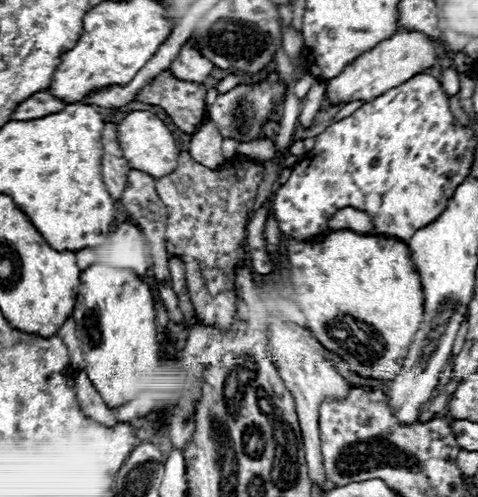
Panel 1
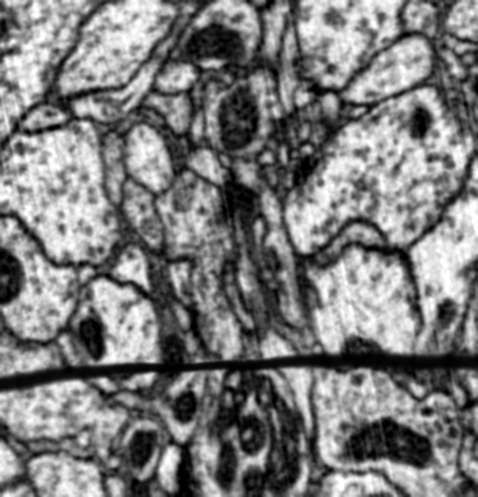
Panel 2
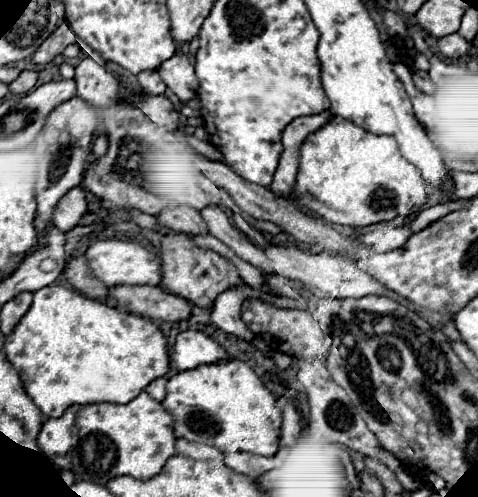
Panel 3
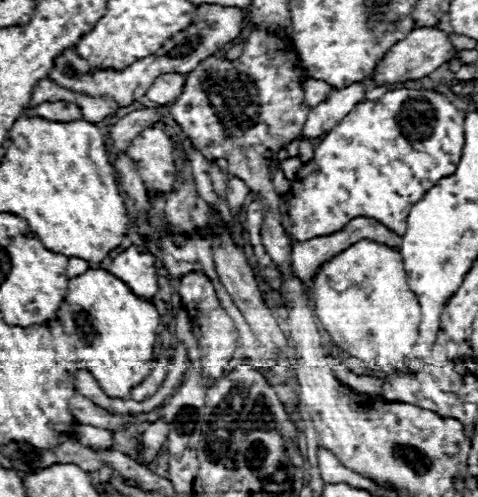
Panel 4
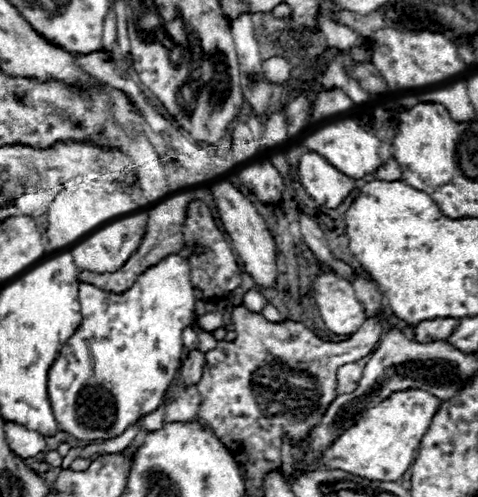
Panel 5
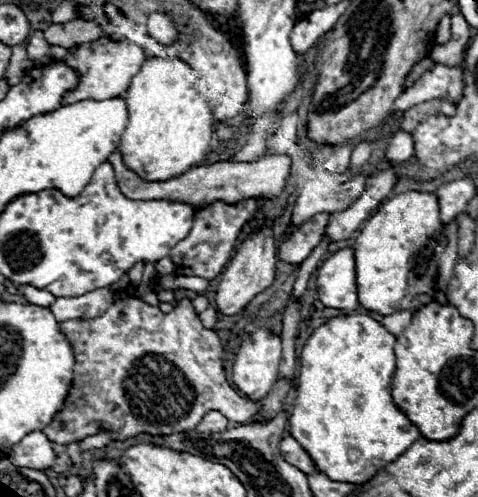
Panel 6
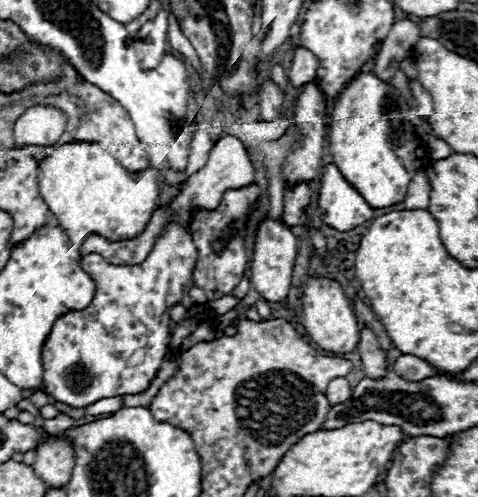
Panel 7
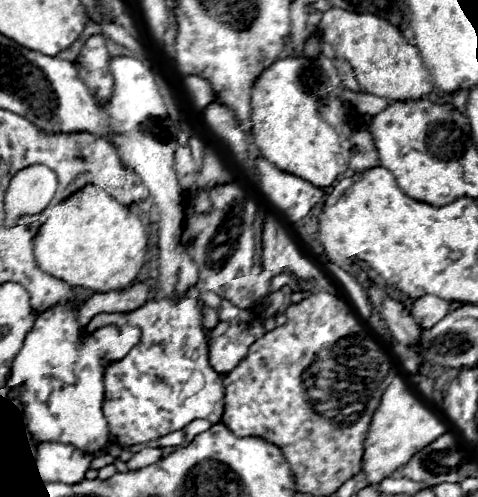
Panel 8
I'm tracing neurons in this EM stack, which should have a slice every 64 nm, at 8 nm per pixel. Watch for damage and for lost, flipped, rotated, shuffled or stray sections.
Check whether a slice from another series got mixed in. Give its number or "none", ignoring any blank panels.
none

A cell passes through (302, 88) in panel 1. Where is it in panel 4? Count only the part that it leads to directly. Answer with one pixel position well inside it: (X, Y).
(316, 91)

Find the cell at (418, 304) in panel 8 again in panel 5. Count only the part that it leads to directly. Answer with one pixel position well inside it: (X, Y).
(435, 328)

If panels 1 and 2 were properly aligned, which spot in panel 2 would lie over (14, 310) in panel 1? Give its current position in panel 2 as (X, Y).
(13, 318)

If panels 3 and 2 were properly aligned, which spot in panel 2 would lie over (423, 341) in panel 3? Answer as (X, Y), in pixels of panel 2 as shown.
(287, 458)

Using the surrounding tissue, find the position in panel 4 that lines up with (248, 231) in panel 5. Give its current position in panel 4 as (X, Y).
(224, 250)

